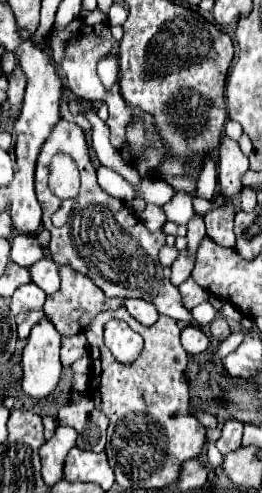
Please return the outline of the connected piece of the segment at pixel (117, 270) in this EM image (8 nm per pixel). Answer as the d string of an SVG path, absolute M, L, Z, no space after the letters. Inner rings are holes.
M59 119L51 135L43 143L35 165L35 191L43 209L43 227L51 233L49 251L57 265L69 265L71 269L87 275L107 297L145 299L157 307L159 315L167 315L175 321L183 321L185 325L201 329L193 313L181 303L179 289L163 277L163 267L157 259L157 251L165 245L165 233L163 231L151 233L133 213L127 211L121 199L107 195L99 187L97 173L89 159L85 133L75 123ZM59 151L71 155L81 173L79 195L67 201L61 201L47 189L47 165L51 157ZM59 209L67 211L67 221L65 225L55 227L51 223L51 217Z

